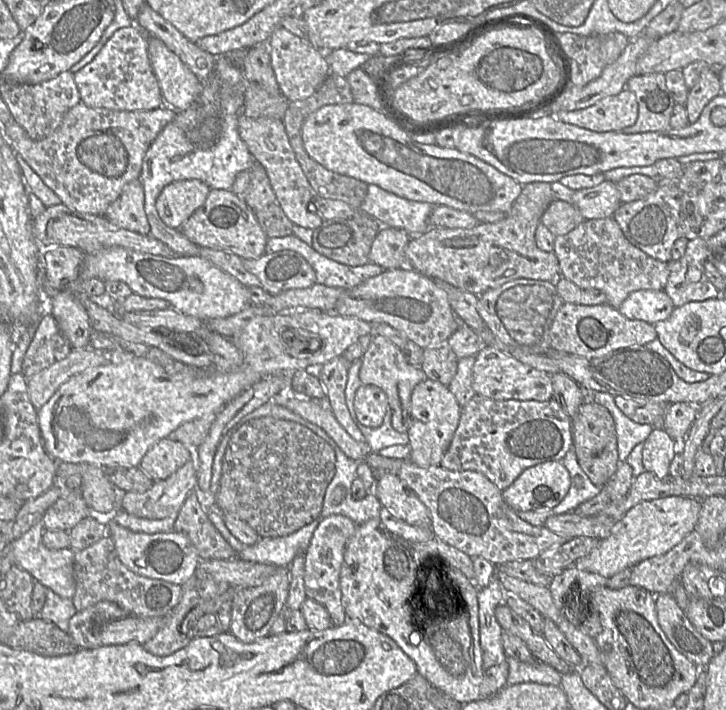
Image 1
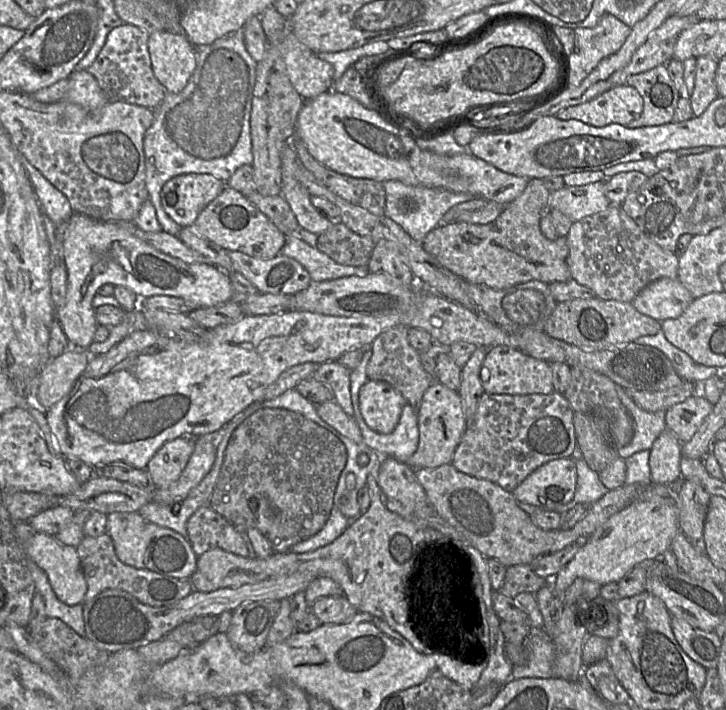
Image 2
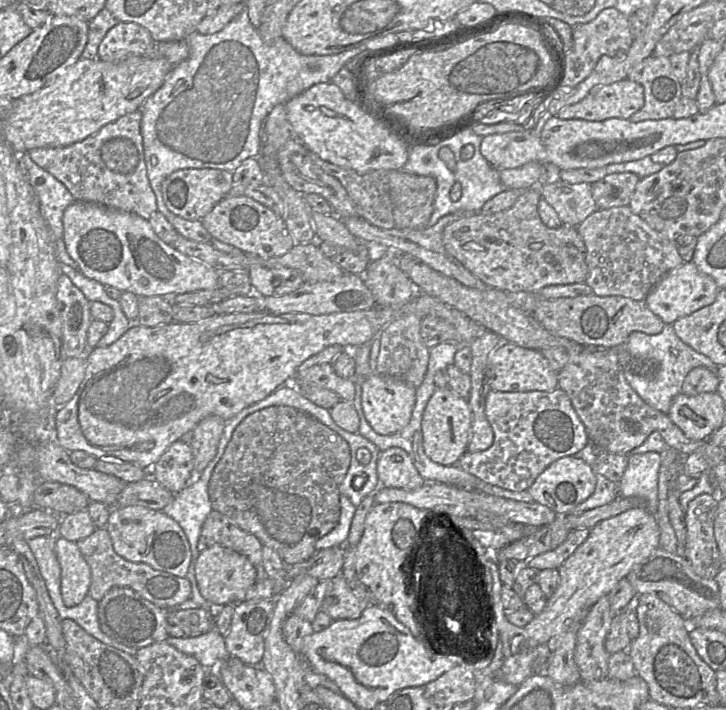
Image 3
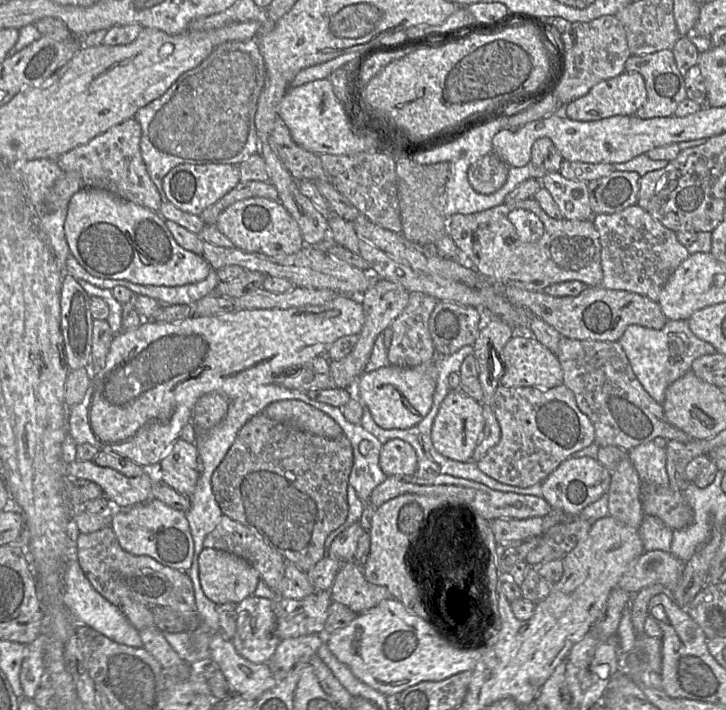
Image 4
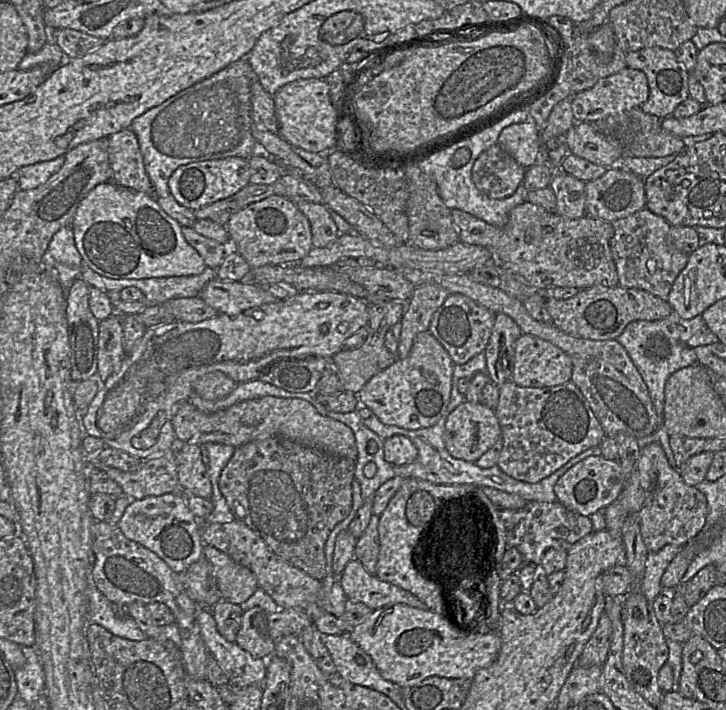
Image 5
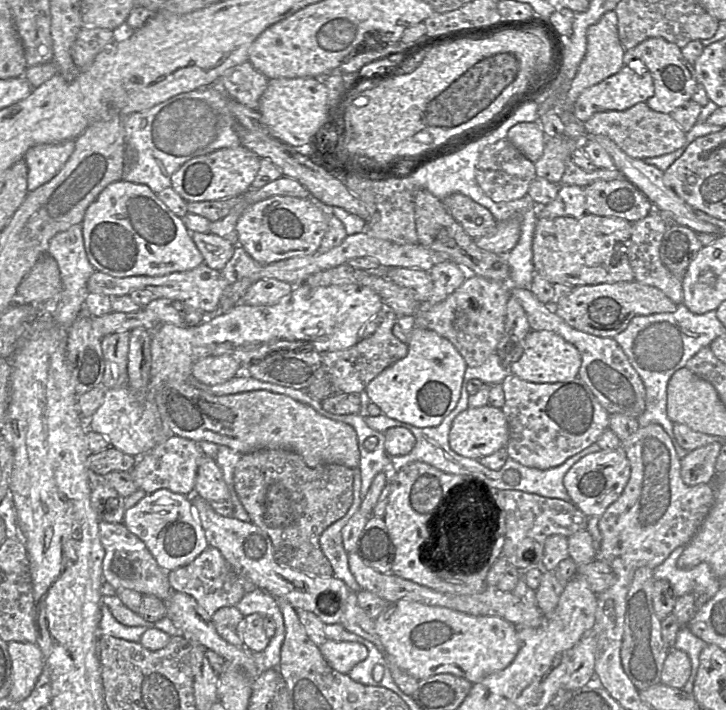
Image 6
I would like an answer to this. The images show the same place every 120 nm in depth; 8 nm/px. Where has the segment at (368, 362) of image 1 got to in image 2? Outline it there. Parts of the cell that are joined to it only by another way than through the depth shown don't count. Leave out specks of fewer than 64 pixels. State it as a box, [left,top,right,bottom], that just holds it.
[367,326,435,411]

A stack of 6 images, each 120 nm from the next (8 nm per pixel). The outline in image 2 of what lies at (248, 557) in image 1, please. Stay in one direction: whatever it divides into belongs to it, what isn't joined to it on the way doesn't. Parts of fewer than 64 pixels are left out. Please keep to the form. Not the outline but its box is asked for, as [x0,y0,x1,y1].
[289,506,351,554]

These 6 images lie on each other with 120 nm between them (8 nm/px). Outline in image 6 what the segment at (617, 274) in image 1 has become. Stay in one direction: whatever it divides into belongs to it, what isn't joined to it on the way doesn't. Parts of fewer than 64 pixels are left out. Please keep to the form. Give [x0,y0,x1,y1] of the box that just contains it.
[627,210,683,305]

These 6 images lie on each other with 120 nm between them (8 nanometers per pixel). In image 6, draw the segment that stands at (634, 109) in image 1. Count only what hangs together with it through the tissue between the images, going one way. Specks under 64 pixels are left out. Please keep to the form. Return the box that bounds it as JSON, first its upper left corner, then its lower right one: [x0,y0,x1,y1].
[572,65,654,123]

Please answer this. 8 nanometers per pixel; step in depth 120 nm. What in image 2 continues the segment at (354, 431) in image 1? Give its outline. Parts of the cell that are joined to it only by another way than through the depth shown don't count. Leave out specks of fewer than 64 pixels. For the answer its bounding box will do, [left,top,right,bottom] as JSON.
[312,361,353,417]

